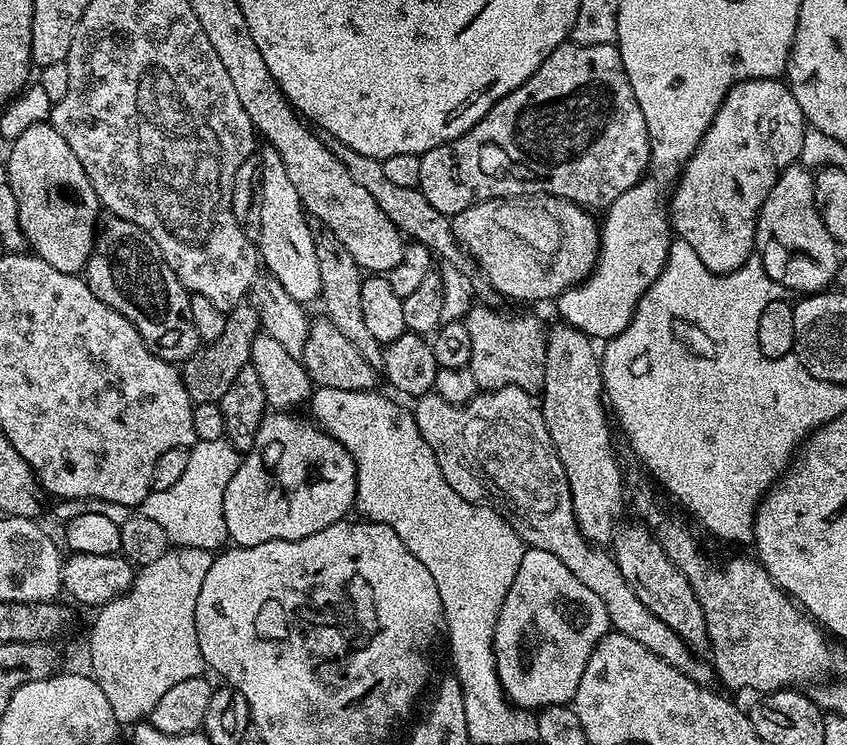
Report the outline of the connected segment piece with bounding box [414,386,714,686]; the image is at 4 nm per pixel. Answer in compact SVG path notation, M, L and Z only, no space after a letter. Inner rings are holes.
M506 386L481 391L468 404L451 404L435 394L419 397L415 404L416 425L422 438L430 446L442 470L442 478L450 482L450 486L459 496L473 502L487 502L507 520L508 525L520 535L527 547L546 550L554 554L554 558L561 560L566 570L570 570L570 574L578 578L578 582L586 582L586 586L590 586L590 590L594 590L594 594L602 598L608 611L609 625L615 631L642 642L642 646L658 654L658 658L662 658L670 666L674 666L680 672L685 672L694 683L701 686L713 683L711 681L714 680L713 665L708 662L703 664L700 661L703 659L697 658L684 640L678 634L674 634L674 630L670 630L670 626L666 626L660 618L654 618L654 614L650 614L650 610L646 610L646 606L638 602L626 578L622 578L615 559L609 553L607 556L604 553L607 551L603 547L590 543L580 533L566 470L558 458L556 447L546 428L544 415L541 414L539 403L534 399L533 393L526 392L518 386Z

